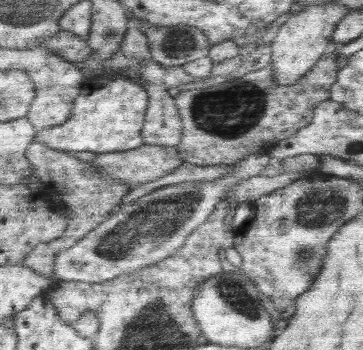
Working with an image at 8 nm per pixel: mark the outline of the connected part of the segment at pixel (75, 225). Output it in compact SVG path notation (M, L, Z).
M30 141L28 147L25 148L24 157L28 159L33 174L39 178L45 190L57 193L66 209L67 227L62 235L54 240L37 244L22 261L25 267L30 267L34 272L49 278L53 275L55 256L73 247L87 233L103 223L110 216L112 209L120 207L121 199L134 188L134 185L105 179L95 171L91 162L81 160L70 152L51 149L44 143Z

